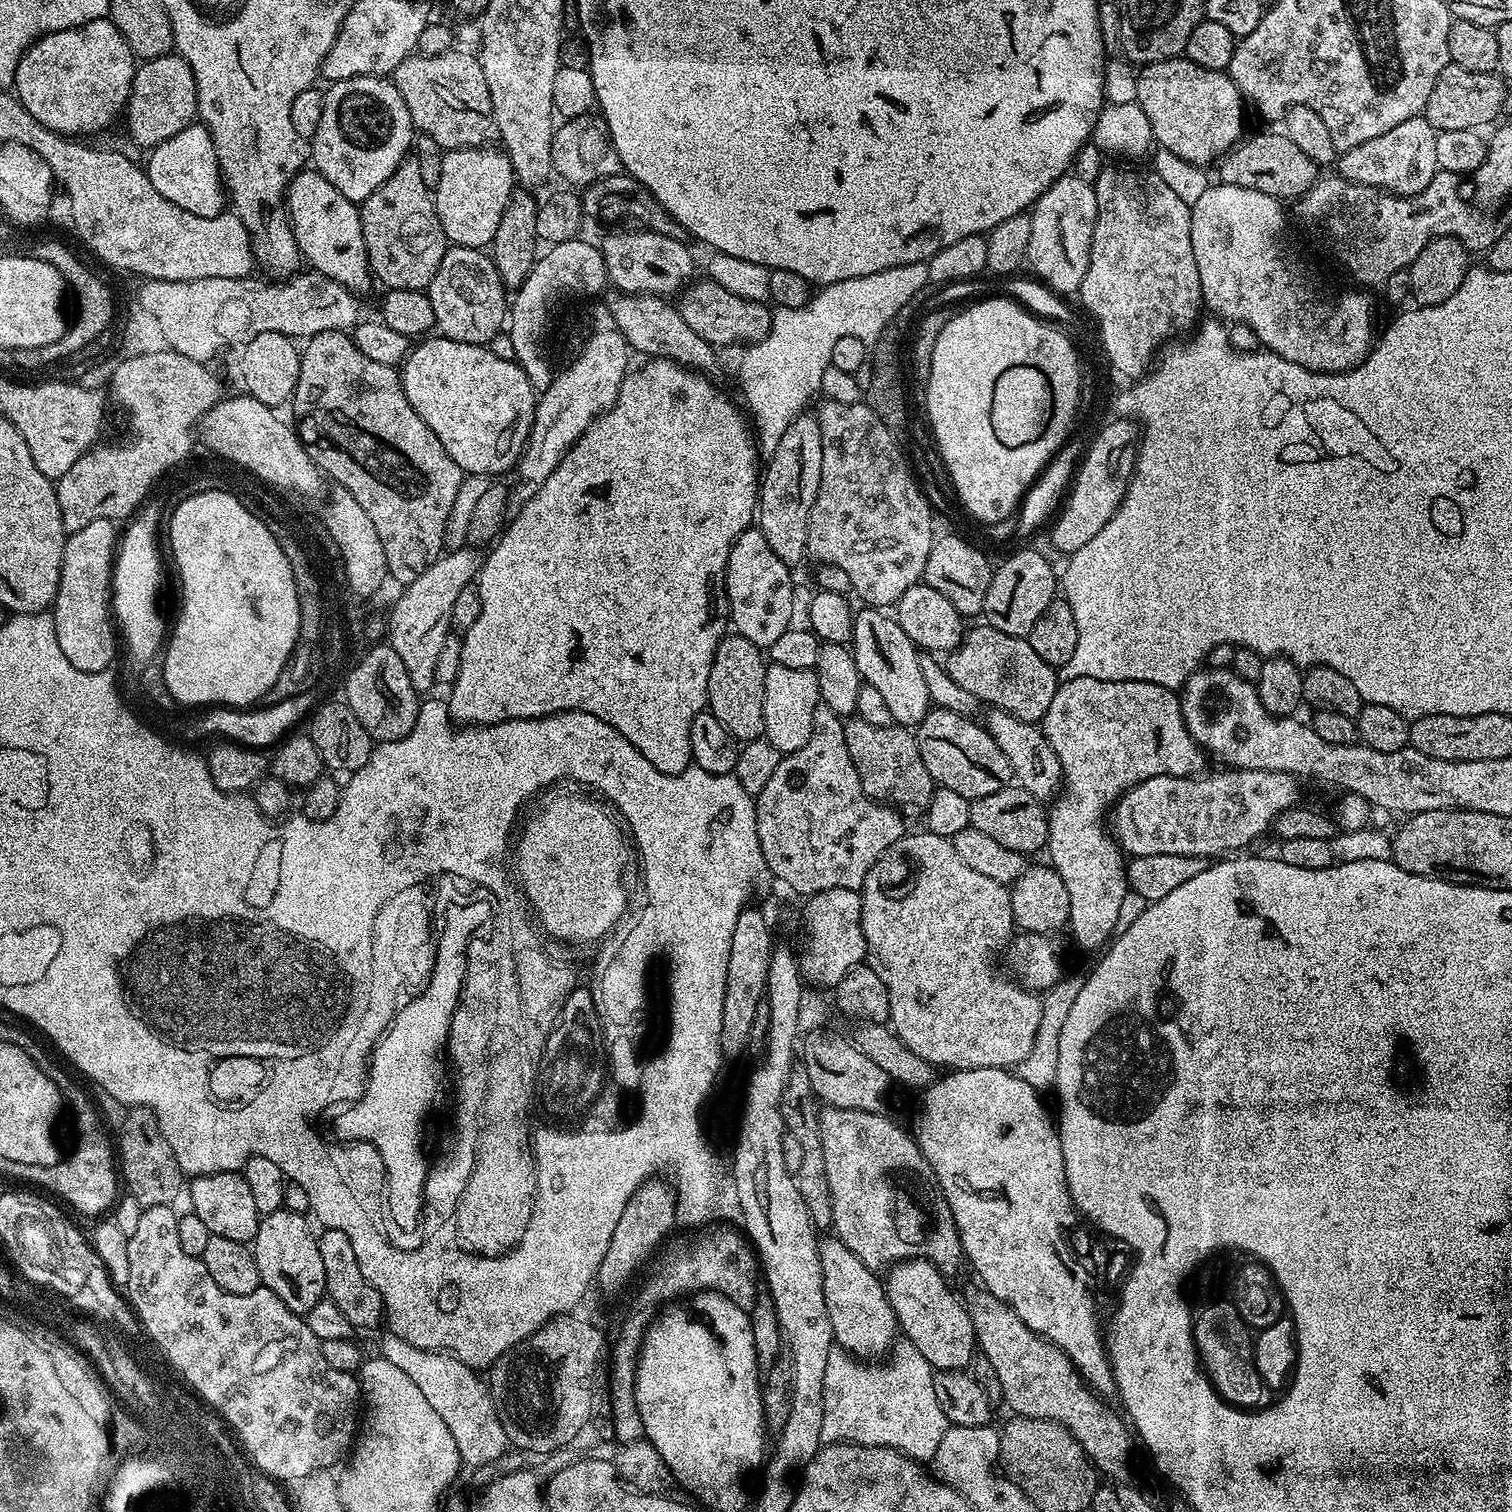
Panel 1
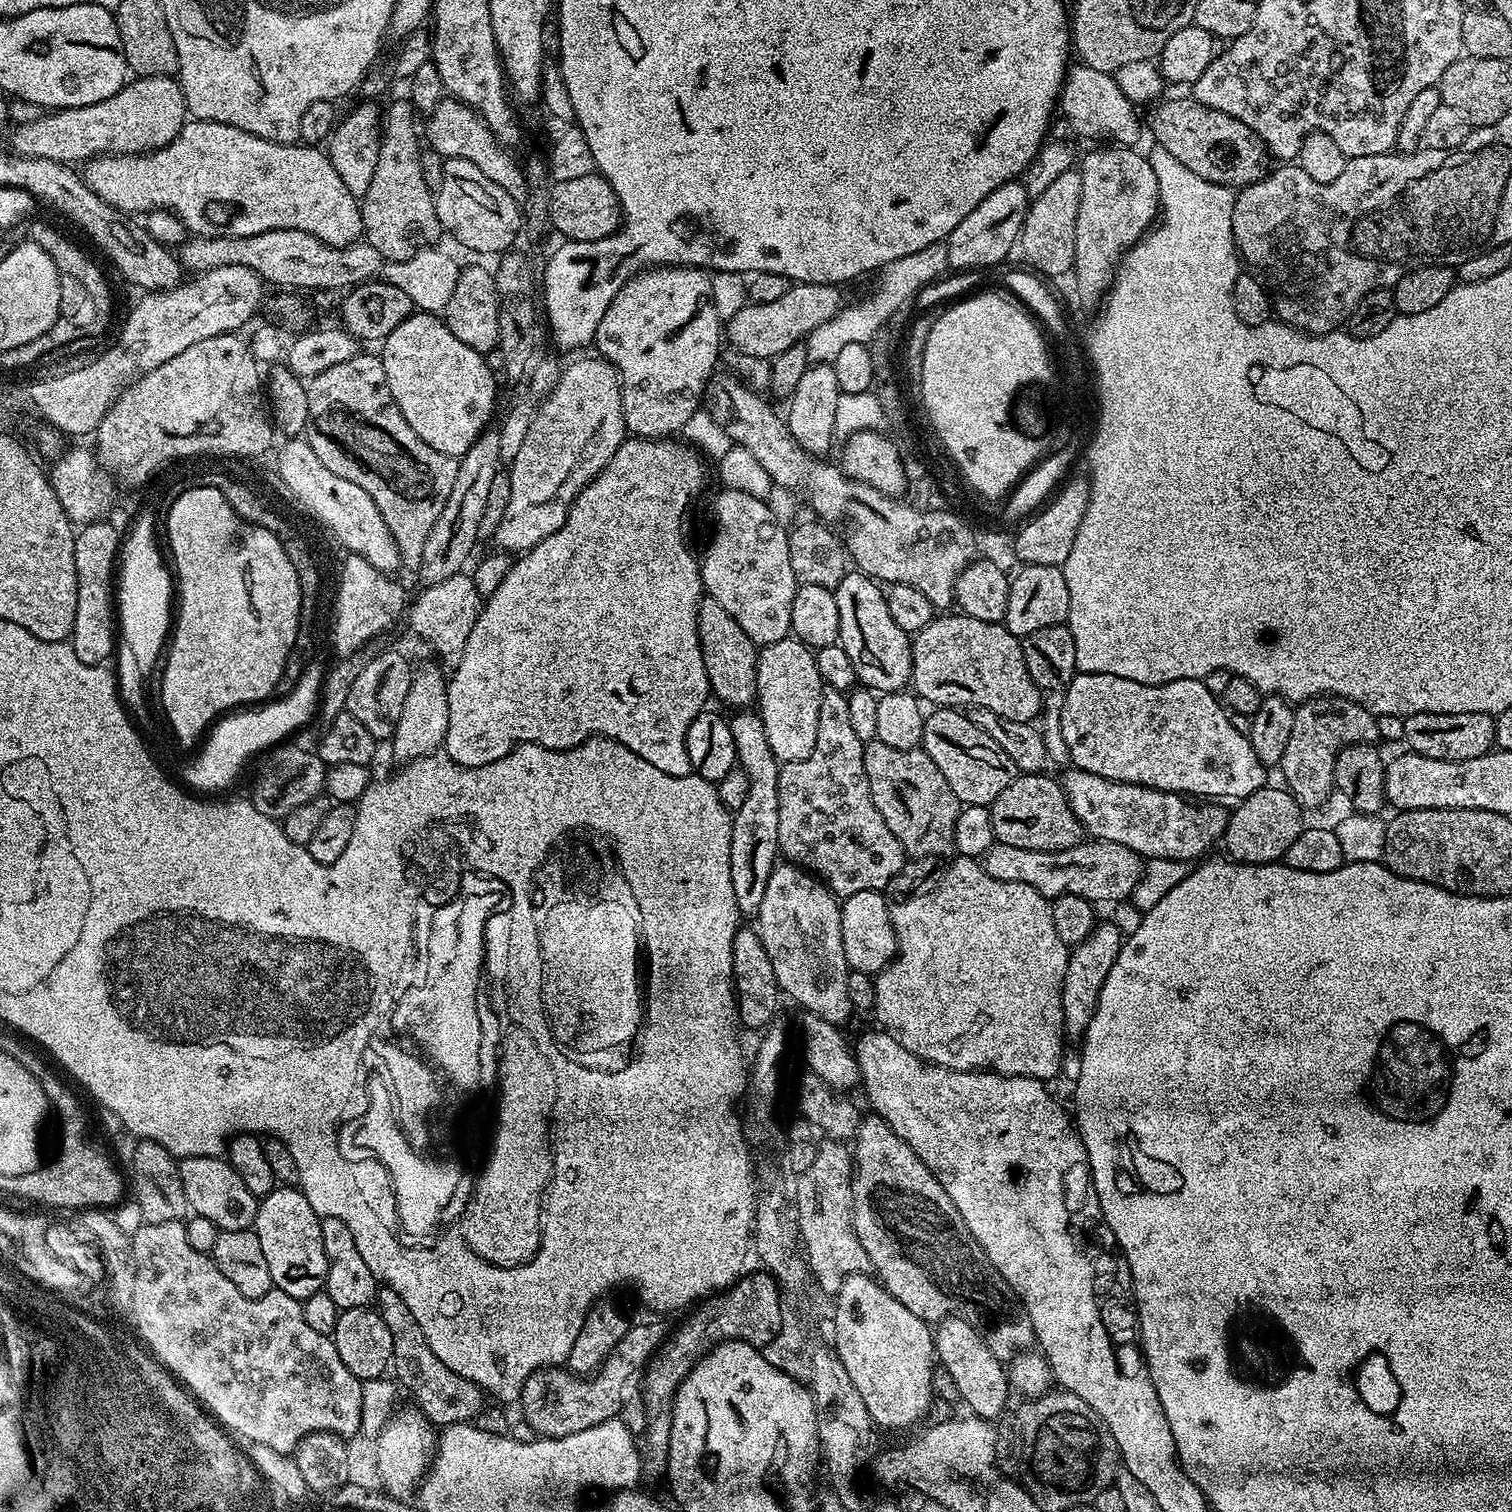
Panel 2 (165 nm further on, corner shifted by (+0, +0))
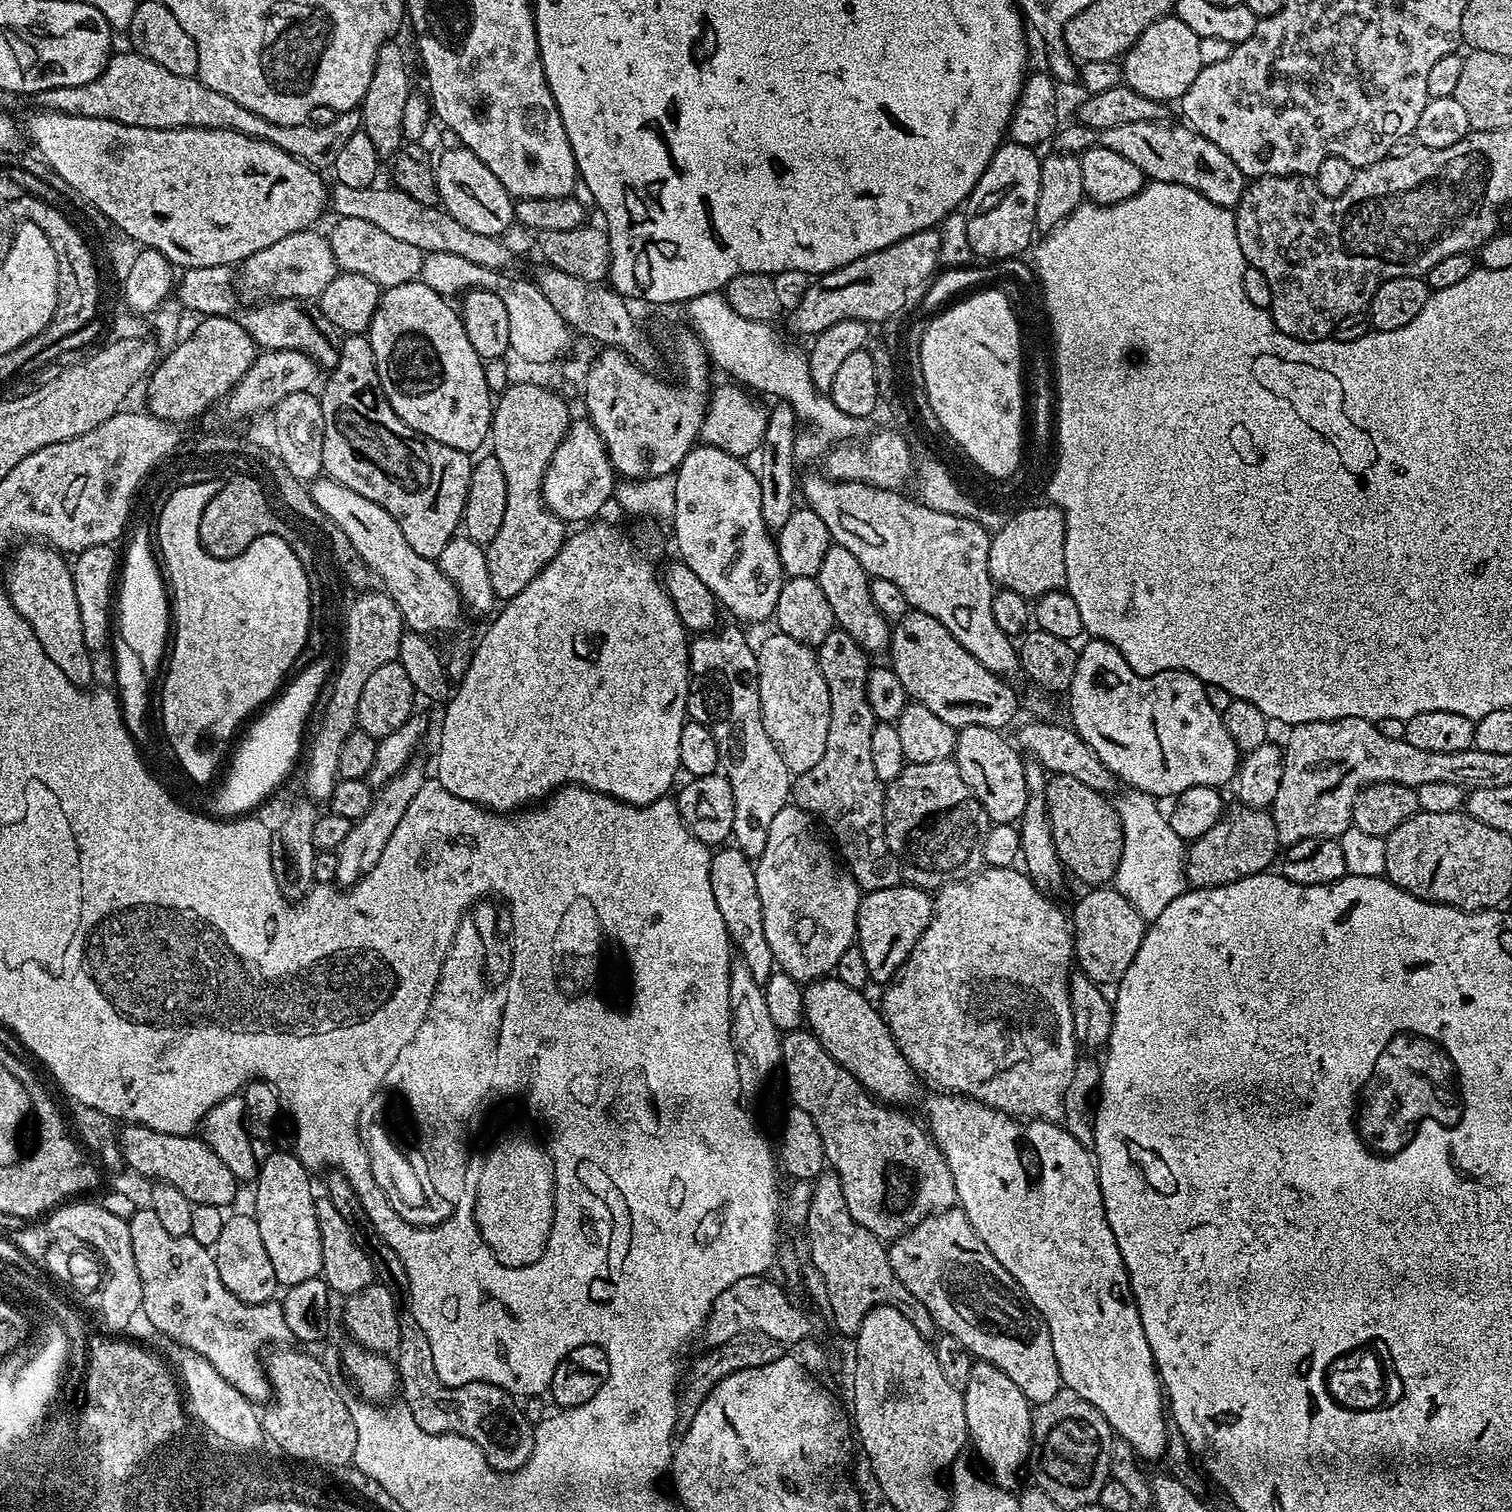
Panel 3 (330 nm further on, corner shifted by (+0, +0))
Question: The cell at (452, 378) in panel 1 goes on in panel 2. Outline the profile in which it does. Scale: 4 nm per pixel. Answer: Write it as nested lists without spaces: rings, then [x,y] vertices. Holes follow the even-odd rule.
[[[419,310],[413,311],[412,315],[406,318],[406,322],[402,322],[402,326],[398,326],[398,330],[394,330],[382,341],[382,348],[384,348],[382,359],[386,370],[386,382],[390,382],[390,394],[394,394],[394,402],[398,402],[398,410],[402,410],[402,418],[406,418],[406,422],[410,422],[410,426],[414,426],[414,434],[418,434],[418,438],[422,438],[422,442],[434,446],[434,450],[442,450],[442,454],[457,458],[464,456],[470,450],[470,446],[479,438],[481,432],[491,425],[488,423],[491,422],[492,411],[496,408],[498,376],[497,373],[487,368],[485,357],[481,353],[475,352],[470,346],[466,346],[466,342],[458,342],[458,338],[454,338],[454,334],[450,334],[450,330],[439,315]]]

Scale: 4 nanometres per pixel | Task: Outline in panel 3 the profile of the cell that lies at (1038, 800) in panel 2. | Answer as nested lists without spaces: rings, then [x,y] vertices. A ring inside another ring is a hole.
[[[1053,775],[1044,789],[1044,801],[1048,804],[1048,817],[1052,827],[1052,837],[1060,863],[1072,872],[1084,886],[1104,886],[1113,879],[1118,870],[1123,850],[1123,824],[1116,813],[1115,803],[1105,793],[1090,790],[1086,782],[1078,782],[1073,776]]]

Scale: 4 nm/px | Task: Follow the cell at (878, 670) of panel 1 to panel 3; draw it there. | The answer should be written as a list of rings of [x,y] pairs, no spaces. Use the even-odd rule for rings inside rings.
[[[833,542],[826,550],[826,558],[822,558],[822,570],[814,579],[822,586],[822,594],[830,602],[830,610],[834,610],[836,623],[850,638],[859,642],[860,647],[869,654],[875,654],[889,647],[890,622],[882,618],[878,606],[874,606],[874,598],[870,598],[872,580],[868,571],[846,550],[846,546]]]

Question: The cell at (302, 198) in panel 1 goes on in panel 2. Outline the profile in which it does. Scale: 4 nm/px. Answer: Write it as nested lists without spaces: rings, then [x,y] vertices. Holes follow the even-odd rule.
[[[189,119],[184,125],[184,129],[169,142],[165,148],[155,148],[153,152],[142,152],[139,156],[105,156],[103,154],[87,161],[82,168],[82,179],[98,198],[105,200],[112,208],[117,208],[122,213],[133,214],[132,212],[142,212],[148,214],[153,209],[167,209],[184,224],[189,233],[196,236],[253,236],[262,234],[271,228],[281,228],[282,230],[302,230],[314,234],[324,244],[329,244],[335,248],[345,248],[357,243],[363,237],[364,227],[362,226],[362,214],[360,213],[360,201],[350,190],[346,190],[346,182],[338,178],[338,170],[330,162],[327,151],[316,148],[300,148],[299,143],[275,144],[269,140],[258,138],[246,130],[238,130],[229,124],[219,124],[213,120]]]

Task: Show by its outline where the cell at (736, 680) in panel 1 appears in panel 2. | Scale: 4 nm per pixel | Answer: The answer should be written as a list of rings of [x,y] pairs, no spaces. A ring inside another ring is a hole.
[[[705,598],[700,602],[696,629],[711,695],[715,699],[717,696],[722,703],[729,704],[732,710],[751,709],[756,704],[756,683],[758,682],[756,643],[746,638],[746,630],[742,630],[742,626],[738,626],[738,622],[730,618],[730,614],[724,607],[711,598]]]

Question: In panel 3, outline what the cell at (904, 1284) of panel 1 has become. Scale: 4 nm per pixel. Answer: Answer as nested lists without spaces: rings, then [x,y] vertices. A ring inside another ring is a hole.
[[[973,1363],[970,1380],[966,1382],[964,1409],[971,1447],[976,1447],[982,1463],[988,1467],[992,1483],[1007,1490],[1015,1489],[1016,1471],[1027,1465],[1032,1451],[1032,1409],[1026,1394],[998,1370],[998,1366]]]

